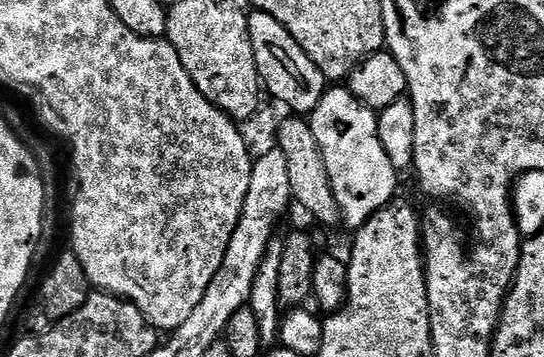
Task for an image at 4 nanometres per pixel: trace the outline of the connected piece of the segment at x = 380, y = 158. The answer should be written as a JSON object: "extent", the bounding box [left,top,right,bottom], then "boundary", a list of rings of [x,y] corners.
{"extent":[307,87,399,231],"boundary":[[[329,87],[307,120],[323,155],[327,175],[335,179],[333,193],[339,193],[336,199],[353,199],[353,222],[348,228],[356,231],[398,196],[399,171],[391,163],[387,151],[383,151],[377,130],[377,113],[348,88]]]}

